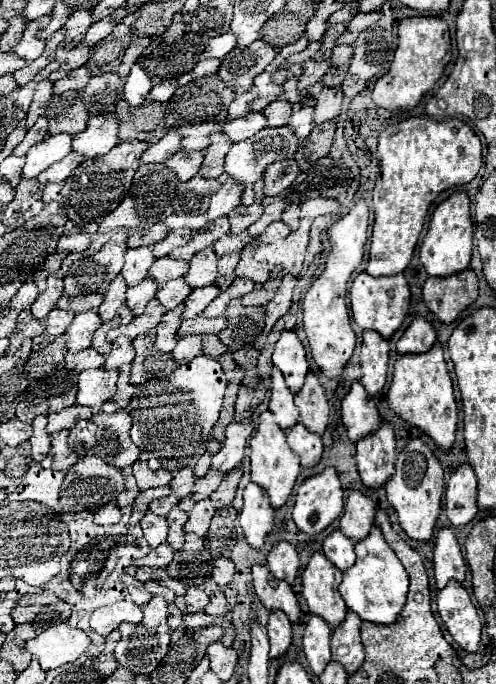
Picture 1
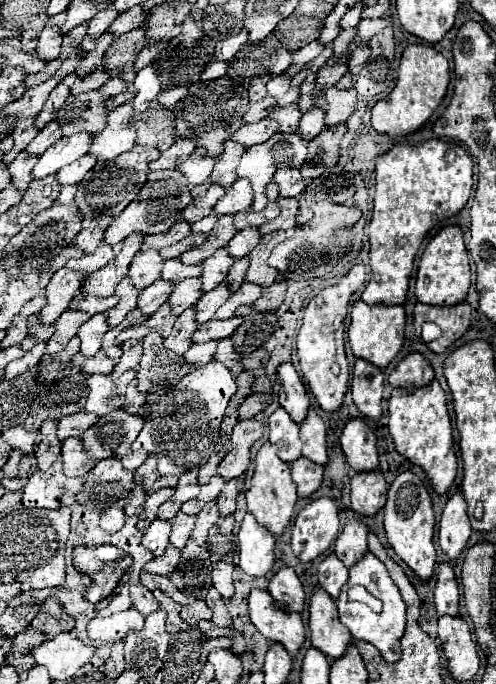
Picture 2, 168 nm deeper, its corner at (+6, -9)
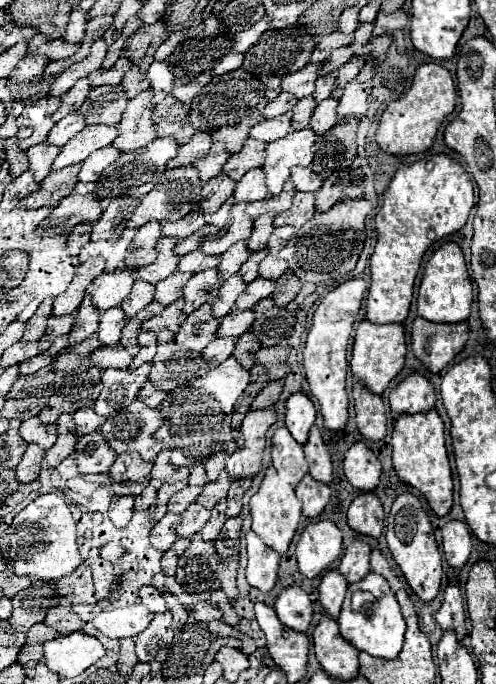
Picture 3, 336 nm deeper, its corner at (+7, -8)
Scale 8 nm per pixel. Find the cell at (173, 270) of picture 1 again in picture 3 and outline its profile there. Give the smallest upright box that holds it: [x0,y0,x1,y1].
[177,249,221,273]

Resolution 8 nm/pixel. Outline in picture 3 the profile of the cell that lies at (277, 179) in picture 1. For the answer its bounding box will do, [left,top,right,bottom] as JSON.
[291,167,323,193]

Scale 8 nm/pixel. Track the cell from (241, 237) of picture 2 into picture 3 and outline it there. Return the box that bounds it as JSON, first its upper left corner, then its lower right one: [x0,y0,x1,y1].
[247,211,277,251]

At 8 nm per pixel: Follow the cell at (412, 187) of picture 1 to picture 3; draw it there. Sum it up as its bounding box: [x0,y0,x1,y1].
[367,155,475,325]

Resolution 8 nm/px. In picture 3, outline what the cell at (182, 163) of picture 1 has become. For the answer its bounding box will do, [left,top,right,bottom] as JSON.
[195,141,231,183]

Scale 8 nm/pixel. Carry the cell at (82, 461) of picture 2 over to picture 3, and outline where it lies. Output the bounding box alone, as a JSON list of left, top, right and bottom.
[73,433,117,475]

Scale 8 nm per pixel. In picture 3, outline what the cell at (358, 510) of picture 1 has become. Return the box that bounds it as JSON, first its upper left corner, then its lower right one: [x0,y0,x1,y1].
[339,539,371,583]

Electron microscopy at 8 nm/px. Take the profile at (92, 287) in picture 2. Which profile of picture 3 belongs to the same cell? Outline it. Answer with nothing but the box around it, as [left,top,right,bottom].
[125,221,161,267]

